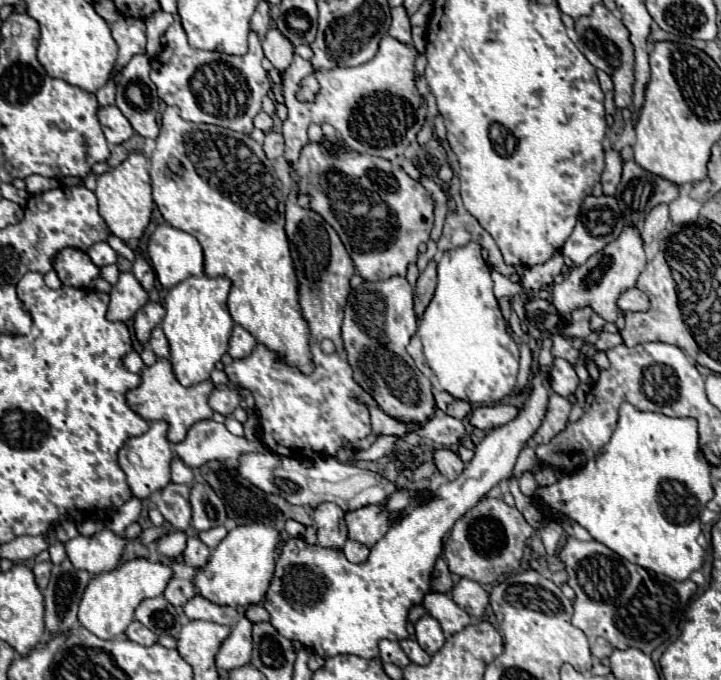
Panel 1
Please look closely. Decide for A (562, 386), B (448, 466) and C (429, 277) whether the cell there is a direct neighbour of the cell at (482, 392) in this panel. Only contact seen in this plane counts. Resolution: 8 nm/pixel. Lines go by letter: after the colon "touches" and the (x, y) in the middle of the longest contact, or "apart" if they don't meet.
A: apart
B: apart
C: touches (434, 290)

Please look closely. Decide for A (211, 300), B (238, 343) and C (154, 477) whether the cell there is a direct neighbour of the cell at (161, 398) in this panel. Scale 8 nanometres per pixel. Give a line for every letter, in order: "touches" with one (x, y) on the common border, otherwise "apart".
A: touches (178, 380)
B: apart
C: touches (166, 430)

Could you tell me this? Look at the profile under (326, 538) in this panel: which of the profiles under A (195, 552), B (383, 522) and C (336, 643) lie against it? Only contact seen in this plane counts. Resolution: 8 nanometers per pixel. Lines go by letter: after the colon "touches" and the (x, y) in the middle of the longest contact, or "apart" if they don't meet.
A: apart
B: touches (346, 525)
C: touches (328, 547)

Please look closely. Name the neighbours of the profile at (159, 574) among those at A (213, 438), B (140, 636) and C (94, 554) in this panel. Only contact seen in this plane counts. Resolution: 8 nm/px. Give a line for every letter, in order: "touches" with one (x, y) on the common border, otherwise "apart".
A: apart
B: touches (126, 627)
C: touches (107, 571)

